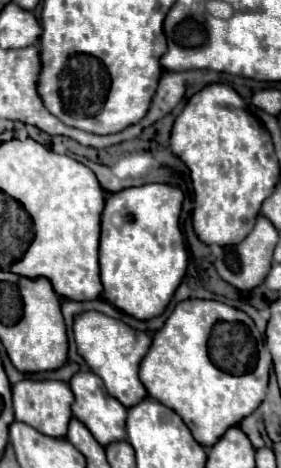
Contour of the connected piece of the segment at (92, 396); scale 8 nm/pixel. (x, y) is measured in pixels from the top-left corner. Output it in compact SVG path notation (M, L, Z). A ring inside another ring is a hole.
M78 371L70 379L70 389L74 393L74 403L72 403L74 417L80 419L90 429L90 433L96 437L96 441L100 445L108 445L112 441L120 441L126 437L126 429L124 429L126 407L120 401L116 401L112 395L108 395L108 391L104 389L104 381L100 381L100 377L96 377L96 373Z

